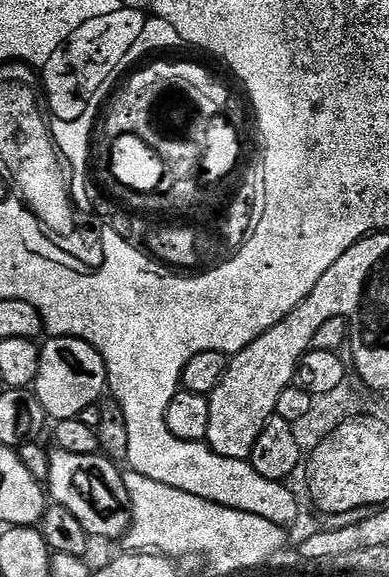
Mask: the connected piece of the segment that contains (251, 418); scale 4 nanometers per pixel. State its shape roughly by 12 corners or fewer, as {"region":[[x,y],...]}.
{"region":[[318,288],[229,358],[208,395],[205,444],[247,460],[276,414],[284,363],[309,353]]}

